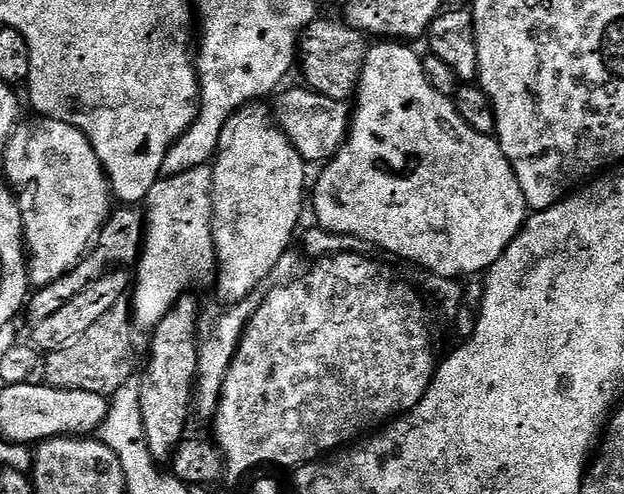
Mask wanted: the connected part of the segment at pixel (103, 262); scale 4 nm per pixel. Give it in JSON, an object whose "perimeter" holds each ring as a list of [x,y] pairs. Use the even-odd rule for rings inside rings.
{"perimeter":[[[123,205],[112,210],[111,218],[107,220],[107,226],[99,232],[99,238],[94,244],[93,250],[72,271],[65,273],[63,279],[51,283],[47,287],[38,288],[25,304],[25,315],[31,318],[32,324],[53,317],[53,313],[58,313],[62,307],[69,305],[69,301],[73,301],[73,297],[77,297],[77,293],[81,293],[81,289],[85,289],[93,281],[97,281],[100,277],[106,275],[109,269],[116,265],[127,265],[123,263],[138,264],[143,253],[144,242],[144,212],[131,205]]]}

